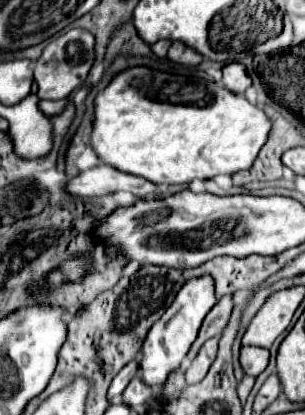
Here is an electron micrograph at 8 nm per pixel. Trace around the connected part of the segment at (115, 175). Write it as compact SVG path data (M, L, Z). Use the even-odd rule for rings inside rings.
M100 164L96 168L80 172L74 180L66 184L66 190L70 194L84 196L84 198L86 196L106 196L106 194L114 194L120 190L132 192L138 198L148 198L148 196L158 194L156 184L148 182L146 178L120 172L118 168L108 166L108 164Z

